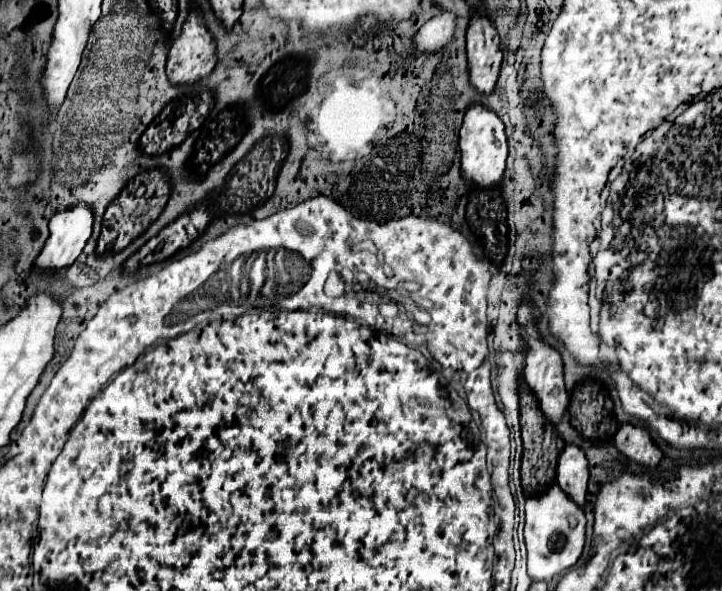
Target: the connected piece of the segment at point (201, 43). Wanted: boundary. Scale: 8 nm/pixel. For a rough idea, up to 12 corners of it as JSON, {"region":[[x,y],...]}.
{"region":[[192,12],[168,52],[170,84],[196,84],[216,66],[216,50]]}

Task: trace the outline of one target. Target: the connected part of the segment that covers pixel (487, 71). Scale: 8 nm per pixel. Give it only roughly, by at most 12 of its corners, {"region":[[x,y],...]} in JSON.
{"region":[[476,16],[466,34],[468,76],[480,94],[498,82],[502,50],[490,20]]}

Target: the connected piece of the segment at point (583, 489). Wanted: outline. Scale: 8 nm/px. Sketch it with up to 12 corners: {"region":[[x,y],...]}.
{"region":[[578,446],[560,454],[556,482],[586,506],[588,462]]}

